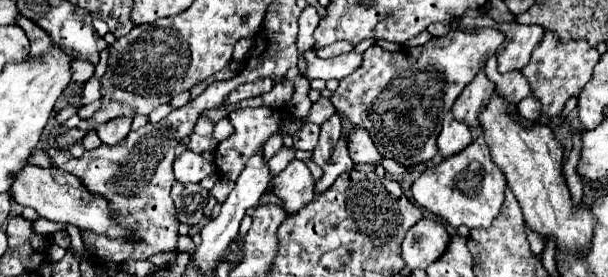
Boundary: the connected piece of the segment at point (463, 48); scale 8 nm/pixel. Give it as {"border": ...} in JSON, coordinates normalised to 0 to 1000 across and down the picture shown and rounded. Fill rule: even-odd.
{"border":[[[791,101],[771,123],[758,108],[742,108],[725,137],[709,137],[702,159],[669,173],[663,188],[653,188],[650,202],[643,202],[643,188],[630,181],[627,166],[610,166],[600,188],[594,245],[574,267],[574,282],[564,282],[541,361],[551,397],[561,404],[561,419],[607,477],[613,520],[630,570],[643,570],[663,599],[706,585],[719,556],[719,491],[725,477],[729,419],[742,397],[758,325],[785,274],[785,253],[798,238],[801,209],[814,202],[827,137],[831,130],[814,101]]]}

